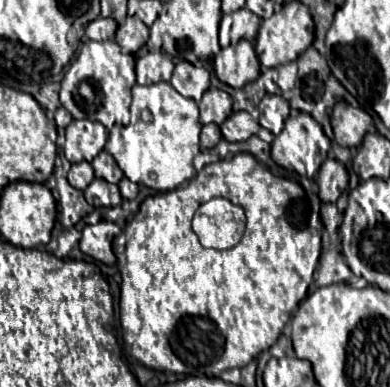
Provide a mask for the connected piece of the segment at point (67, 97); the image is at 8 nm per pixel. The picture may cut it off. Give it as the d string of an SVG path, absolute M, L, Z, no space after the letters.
M113 40L83 42L75 60L69 64L65 78L61 80L61 104L71 112L73 118L97 120L105 128L115 124L125 126L130 122L131 88L136 84L135 58L121 54L121 48Z

